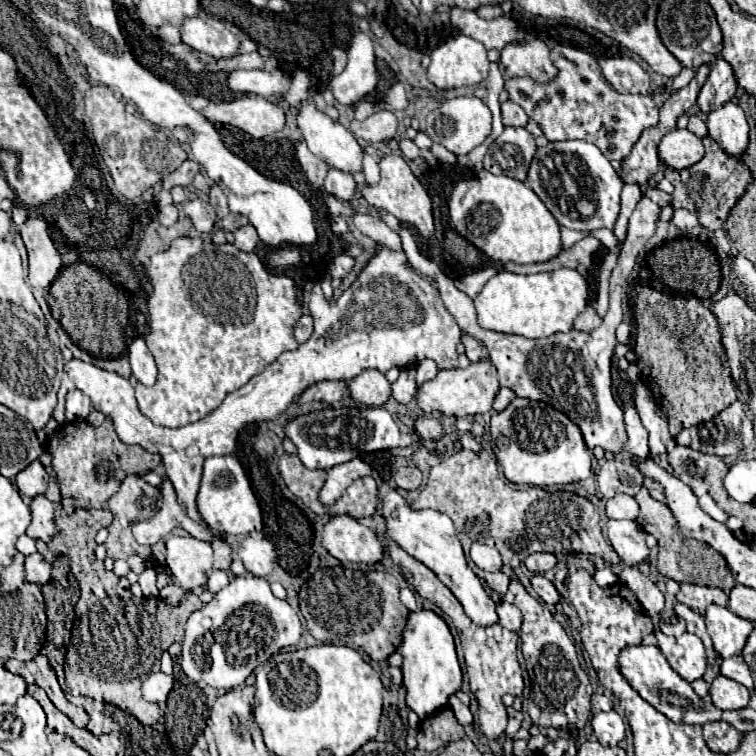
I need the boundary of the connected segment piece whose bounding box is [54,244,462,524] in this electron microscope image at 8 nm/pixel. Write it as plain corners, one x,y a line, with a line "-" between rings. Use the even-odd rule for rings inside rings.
378,244
374,256
338,300
326,300
318,294
316,284
308,306
310,316
314,318
314,334
310,340
296,350
282,352
264,372
254,376
240,390
230,392
216,410
198,422
176,430
152,424
152,420
138,410
134,388
126,378
76,358
64,364
54,418
60,424
64,422
64,398
70,390
84,392
92,400
94,410
112,418
114,430
124,444
138,444
144,450
162,456
166,476
176,490
178,504
192,520
202,524
196,510
196,494
204,460
210,456
232,454
236,448
236,436
246,424
274,420
304,392
304,388
308,388
308,384
316,384
320,380
352,380
366,368
388,372
392,366
416,366
426,358
434,360
440,370
458,368
456,346
462,332
454,316
444,308
438,290
426,282
426,278
418,276
416,270
412,270
404,252
394,252

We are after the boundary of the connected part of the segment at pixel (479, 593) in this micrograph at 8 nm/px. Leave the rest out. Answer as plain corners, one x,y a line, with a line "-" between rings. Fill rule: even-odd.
390,490
382,498
382,516
386,522
386,536
392,542
396,542
402,550
406,550
414,560
422,562
438,576
438,580
444,586
448,586
452,590
452,594
460,600
460,604
464,606
464,612
470,616
472,622
476,622
480,626
498,622
498,616
494,610
494,600
490,600
480,578
468,566
464,550
456,538
452,520
446,514
436,512
436,510
414,510
402,494
398,494
396,490

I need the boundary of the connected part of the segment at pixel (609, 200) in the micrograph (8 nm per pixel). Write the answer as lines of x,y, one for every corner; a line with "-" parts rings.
566,140
550,142
548,146
538,148
526,182
554,214
560,226
584,232
596,228
614,228
620,212
620,192
624,182
594,144
586,140

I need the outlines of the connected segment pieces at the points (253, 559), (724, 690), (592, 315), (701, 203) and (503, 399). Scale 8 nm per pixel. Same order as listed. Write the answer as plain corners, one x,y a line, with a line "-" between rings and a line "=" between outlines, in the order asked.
248,536
246,540
240,542
238,556
244,562
244,568
252,572
254,576
268,576
272,572
272,564
276,560
274,546
268,540
258,540
=
718,676
712,686
710,686
710,696
712,702
720,708
720,710
740,710
746,708
750,702
750,696
754,694
754,690
726,678
726,676
=
586,306
586,310
576,318
574,328
580,332
592,332
594,328
598,328
602,324
602,318
596,314
594,306
=
706,136
706,154
700,162
696,162
692,168
688,168
684,172
666,170
664,176
674,184
672,206
674,208
688,208
688,210
696,212
700,224
708,230
722,228
724,220
728,218
730,208
736,204
736,200
744,194
746,186
752,182
752,174
744,162
744,158
728,154
710,136
=
500,388
498,394
496,394
496,400
494,400
494,406
492,406
492,408
494,408
496,412
502,412
514,398
516,398
514,390
510,390
510,388

